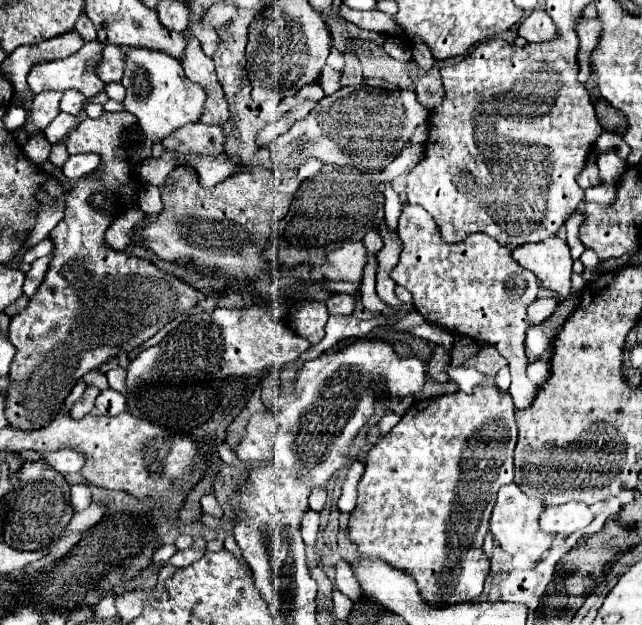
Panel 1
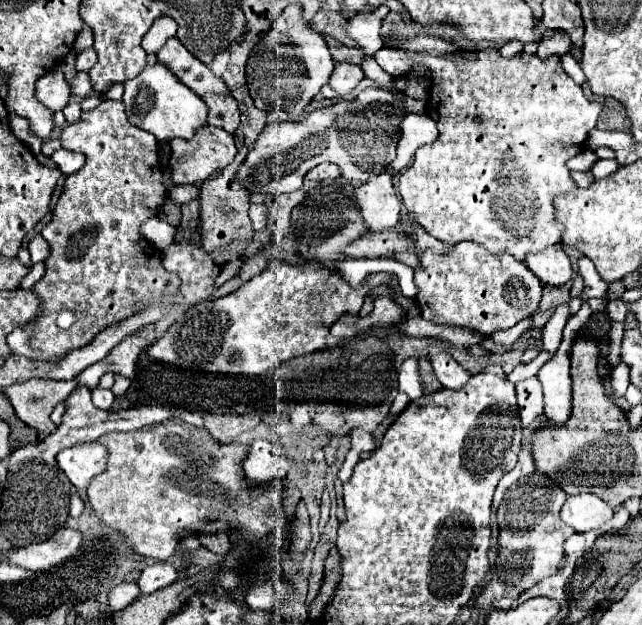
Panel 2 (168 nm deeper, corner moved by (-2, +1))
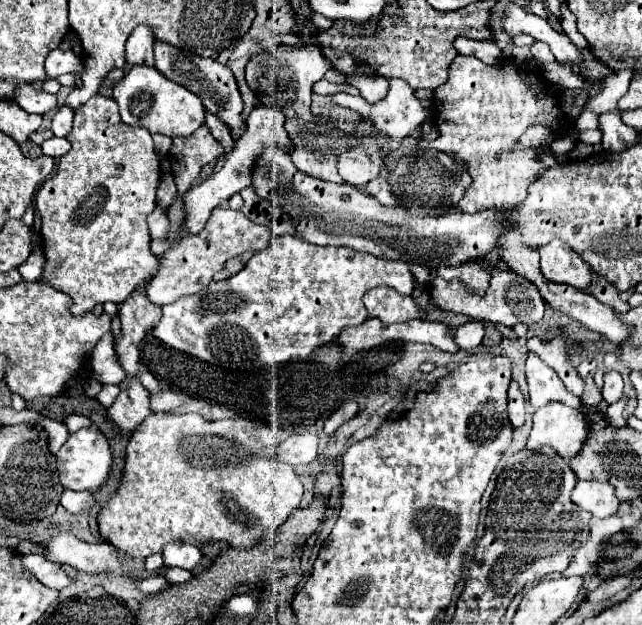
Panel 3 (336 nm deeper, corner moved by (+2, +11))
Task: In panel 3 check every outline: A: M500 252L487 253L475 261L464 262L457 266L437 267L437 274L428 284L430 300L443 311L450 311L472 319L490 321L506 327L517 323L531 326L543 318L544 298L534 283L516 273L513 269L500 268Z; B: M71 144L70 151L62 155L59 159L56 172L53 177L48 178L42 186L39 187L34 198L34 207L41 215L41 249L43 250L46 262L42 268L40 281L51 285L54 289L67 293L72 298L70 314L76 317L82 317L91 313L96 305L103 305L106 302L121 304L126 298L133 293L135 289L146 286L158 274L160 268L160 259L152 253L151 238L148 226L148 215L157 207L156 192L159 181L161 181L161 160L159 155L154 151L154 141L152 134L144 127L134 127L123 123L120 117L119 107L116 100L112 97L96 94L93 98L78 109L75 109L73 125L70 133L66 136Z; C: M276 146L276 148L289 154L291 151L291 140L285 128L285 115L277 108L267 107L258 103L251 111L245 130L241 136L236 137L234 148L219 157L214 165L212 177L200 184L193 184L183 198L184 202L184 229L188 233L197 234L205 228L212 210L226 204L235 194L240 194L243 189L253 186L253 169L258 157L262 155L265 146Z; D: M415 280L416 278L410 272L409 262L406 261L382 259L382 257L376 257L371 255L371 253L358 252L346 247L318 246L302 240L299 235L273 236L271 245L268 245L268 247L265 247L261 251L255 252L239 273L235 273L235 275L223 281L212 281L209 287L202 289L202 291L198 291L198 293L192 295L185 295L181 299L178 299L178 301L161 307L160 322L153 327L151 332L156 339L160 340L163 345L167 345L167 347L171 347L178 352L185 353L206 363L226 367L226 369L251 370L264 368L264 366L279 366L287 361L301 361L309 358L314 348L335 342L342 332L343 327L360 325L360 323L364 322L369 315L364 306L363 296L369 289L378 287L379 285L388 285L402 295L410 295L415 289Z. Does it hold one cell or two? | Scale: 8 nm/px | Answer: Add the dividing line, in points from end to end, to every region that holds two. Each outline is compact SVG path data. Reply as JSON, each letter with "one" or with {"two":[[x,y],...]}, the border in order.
{"A":{"two":[[474,261],[490,267],[488,284],[482,293],[459,278],[447,279],[437,274]]},"B":"one","C":"one","D":"one"}

